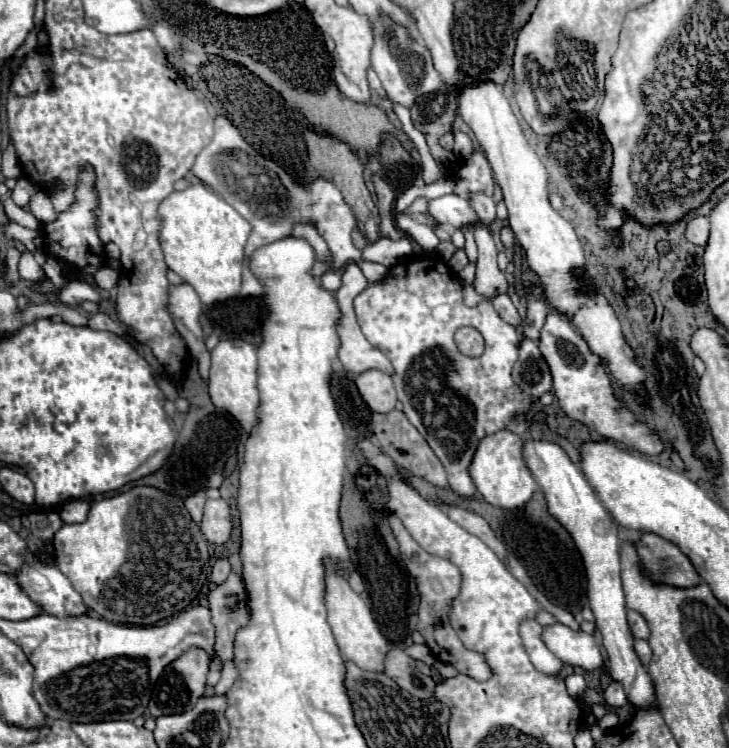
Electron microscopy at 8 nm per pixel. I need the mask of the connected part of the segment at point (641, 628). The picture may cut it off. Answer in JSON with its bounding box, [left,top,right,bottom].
[628,609,650,639]

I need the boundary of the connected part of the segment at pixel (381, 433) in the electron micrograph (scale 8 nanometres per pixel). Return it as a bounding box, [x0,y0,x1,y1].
[372,409,448,487]

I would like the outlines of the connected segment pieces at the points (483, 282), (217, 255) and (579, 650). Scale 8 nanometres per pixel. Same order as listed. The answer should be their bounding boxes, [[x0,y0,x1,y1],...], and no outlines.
[[472,225,508,299],[160,183,252,305],[544,625,604,671]]

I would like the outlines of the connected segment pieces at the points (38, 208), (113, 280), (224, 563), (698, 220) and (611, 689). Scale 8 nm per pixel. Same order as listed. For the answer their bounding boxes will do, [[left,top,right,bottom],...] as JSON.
[[30,191,58,223],[92,267,118,289],[210,559,230,585],[686,217,710,247],[604,681,628,707]]

